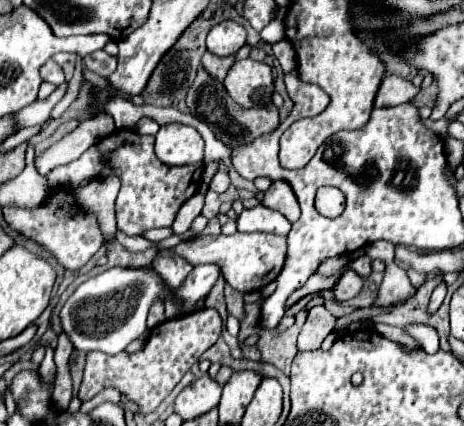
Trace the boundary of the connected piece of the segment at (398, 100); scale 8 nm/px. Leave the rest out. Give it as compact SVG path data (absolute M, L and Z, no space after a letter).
M385 76L377 90L373 106L375 108L397 106L403 102L409 102L417 92L419 92L419 88L415 88L409 80L405 80L401 76Z

